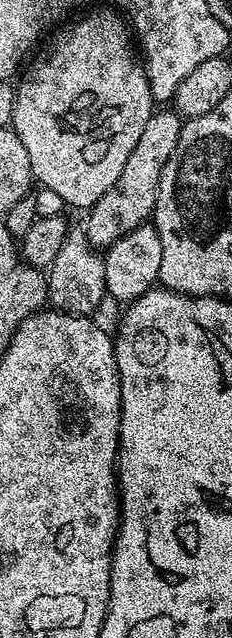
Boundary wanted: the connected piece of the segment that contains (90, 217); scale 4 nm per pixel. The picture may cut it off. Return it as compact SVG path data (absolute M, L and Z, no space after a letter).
M159 108L154 111L133 147L129 160L125 160L125 168L121 176L117 176L117 184L97 200L97 204L86 211L85 229L92 245L96 248L111 246L121 236L133 232L133 228L144 225L154 215L157 204L157 188L161 184L161 172L173 156L177 148L177 140L183 131L184 119L174 109Z

